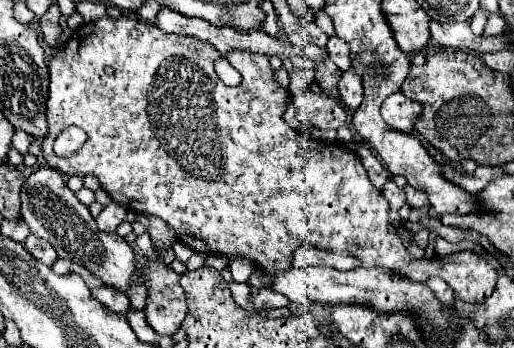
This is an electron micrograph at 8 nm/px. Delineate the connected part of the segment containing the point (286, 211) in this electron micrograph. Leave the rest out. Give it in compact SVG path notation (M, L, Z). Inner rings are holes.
M103 16L91 24L81 24L73 36L69 38L69 42L65 44L63 52L59 52L57 56L51 58L49 62L49 102L47 102L47 124L49 124L49 134L43 138L41 142L41 152L43 152L43 158L45 162L51 166L51 168L57 168L61 170L63 174L69 174L69 176L95 176L99 182L101 182L101 188L111 196L113 202L133 210L135 214L151 214L151 216L159 216L161 220L165 220L177 234L177 238L189 246L191 250L195 252L201 252L201 254L221 254L221 256L227 256L227 258L247 258L251 260L261 272L269 274L269 276L275 276L277 272L285 272L285 270L291 270L293 268L293 252L305 244L305 242L311 242L315 248L319 250L325 250L325 252L347 252L351 256L355 256L363 268L375 268L375 266L385 266L385 268L391 268L395 274L399 276L407 276L411 282L421 282L425 284L429 278L433 276L439 276L443 278L451 290L455 290L455 296L465 300L465 302L483 302L485 298L489 298L489 294L493 294L495 290L495 280L497 280L497 270L493 266L489 266L489 262L477 254L477 252L471 252L471 250L465 250L465 252L455 252L455 254L449 254L445 258L411 258L409 252L405 250L403 246L403 230L405 230L405 224L393 224L389 222L389 202L383 198L381 190L377 190L359 156L345 148L341 142L317 142L317 140L309 140L305 134L297 132L297 130L291 130L285 122L283 122L283 112L289 104L289 92L275 80L275 70L271 68L269 64L269 58L263 56L263 54L251 54L251 52L241 52L241 50L231 50L225 54L227 62L239 70L241 74L241 84L239 86L227 86L219 80L217 72L215 72L215 62L223 58L223 54L209 42L203 42L199 38L187 38L187 36L179 36L179 34L167 34L163 30L159 30L157 26L153 24L147 24L145 20L137 20L137 18L131 18L131 16L119 16L119 18L109 18L109 16ZM105 66L111 66L115 72L113 74L107 74L105 72ZM65 126L79 126L87 132L87 142L85 146L69 156L69 158L59 158L55 152L53 152L53 142L57 138L57 134L65 128Z

